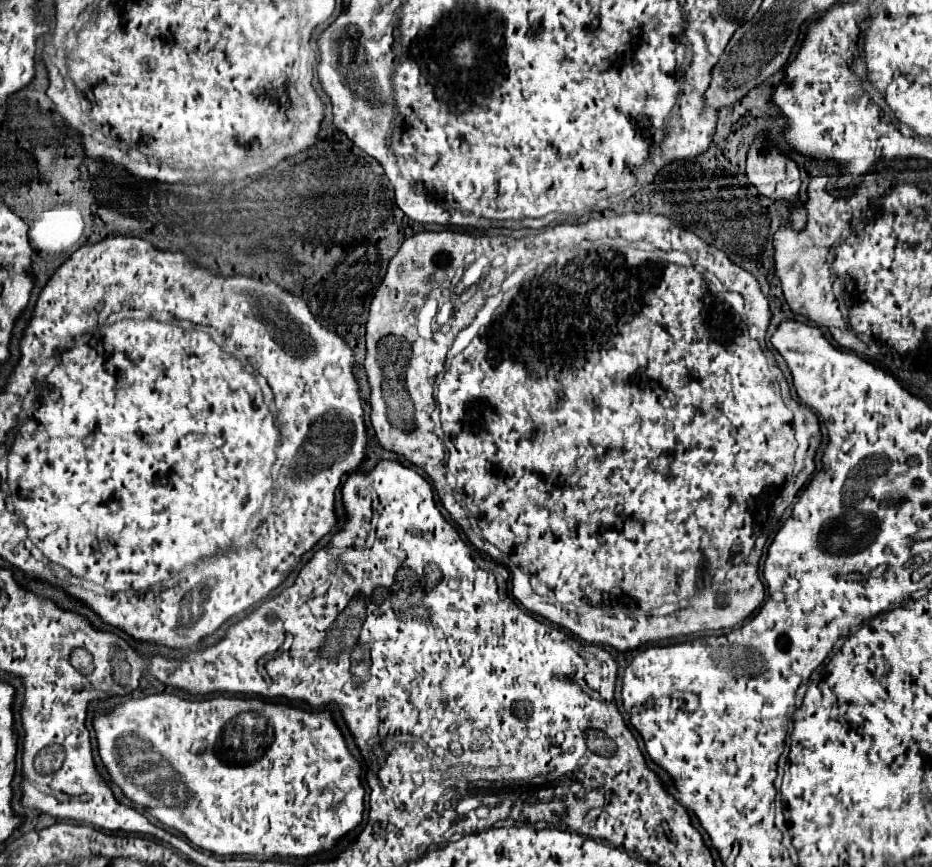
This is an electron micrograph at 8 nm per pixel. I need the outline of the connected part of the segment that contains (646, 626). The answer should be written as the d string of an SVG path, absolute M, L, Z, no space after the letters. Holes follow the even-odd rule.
M637 185L637 186L635 186L635 190L634 190L634 191L633 191L633 195L632 195L632 196L631 196L631 197L630 197L630 198L628 198L628 199L627 199L627 200L626 200L626 192L623 192L623 194L617 194L617 196L611 196L611 198L609 198L609 200L603 200L603 202L601 202L601 204L599 204L599 206L597 206L597 208L596 208L596 210L597 210L597 211L596 211L596 210L593 210L593 212L592 212L592 213L593 213L593 220L591 220L591 219L592 219L592 213L591 213L591 215L590 215L590 216L589 216L589 217L588 217L588 218L586 218L586 219L582 219L582 218L581 218L581 220L580 220L580 221L578 221L578 222L576 222L576 223L568 223L568 222L566 222L566 221L577 221L577 220L578 220L578 218L565 218L565 216L563 216L563 214L557 214L557 212L551 212L551 214L547 214L547 216L541 216L541 218L535 218L535 222L537 222L537 230L535 230L535 228L517 228L517 222L521 222L521 220L511 220L511 222L501 222L501 223L502 223L502 224L503 224L503 226L504 226L504 227L506 227L506 228L509 228L509 229L512 229L512 230L513 230L513 238L509 238L509 236L502 236L502 235L500 235L500 236L490 236L490 235L480 235L480 234L475 234L475 233L471 233L471 232L468 232L468 231L461 231L461 230L451 230L451 229L443 229L443 230L441 230L441 231L423 231L423 232L419 232L419 233L417 233L417 234L415 234L415 236L411 236L411 238L407 238L407 240L405 240L405 242L403 242L403 244L401 244L401 248L399 248L399 252L397 252L397 254L395 254L395 256L393 256L393 258L391 258L391 262L389 262L389 268L387 268L387 274L385 274L385 278L383 278L383 282L381 282L381 286L379 286L379 288L377 288L377 292L375 292L375 296L373 296L373 300L371 300L371 308L369 308L369 320L367 320L367 326L365 326L365 328L367 328L367 334L365 334L365 342L367 342L367 356L365 356L365 372L367 372L367 378L369 378L369 386L371 386L371 396L369 396L369 404L371 404L371 426L373 426L373 430L375 430L375 434L377 434L377 440L379 440L379 444L381 444L381 446L383 446L383 448L385 448L385 450L389 450L389 452L395 452L395 454L399 454L399 456L403 456L403 458L405 458L405 460L409 460L409 462L411 462L411 464L415 464L415 466L417 466L417 468L421 468L421 470L425 470L425 472L427 472L427 476L429 476L429 478L431 478L431 482L433 482L433 486L435 486L435 490L437 490L437 494L439 494L439 498L441 498L441 502L443 502L443 506L445 506L445 510L447 510L447 512L449 512L449 514L451 514L451 518L453 518L453 520L455 520L455 522L457 522L457 524L459 524L459 526L461 526L461 530L463 530L463 532L465 532L465 536L467 536L467 538L469 538L469 542L471 542L471 544L473 544L473 546L475 546L475 548L477 548L477 550L481 550L481 552L483 552L483 554L487 554L487 556L491 556L491 558L493 558L493 560L494 560L494 561L496 561L496 562L499 562L499 563L501 563L501 564L504 564L504 565L505 565L505 566L507 566L507 568L509 568L509 570L511 570L511 574L513 574L513 590L511 590L511 592L513 592L513 596L515 596L515 598L517 598L517 600L519 600L519 602L521 602L521 604L523 604L523 606L525 606L525 608L527 608L527 610L531 610L531 612L535 612L535 614L541 614L541 616L543 616L543 618L547 618L547 620L551 620L551 622L553 622L553 624L557 624L557 626L561 626L561 628L565 628L565 630L569 630L569 632L573 632L573 634L575 634L575 636L579 636L579 638L581 638L581 640L585 640L585 642L593 642L593 644L607 644L607 646L613 646L613 648L617 648L617 650L635 650L635 648L639 648L639 646L643 646L643 644L647 644L647 642L657 642L657 640L665 640L665 638L675 638L675 636L689 636L689 635L695 635L695 634L701 634L701 633L705 633L705 632L709 632L709 631L711 631L711 632L713 632L713 631L716 631L716 630L725 630L725 628L733 628L733 626L739 626L739 624L741 624L741 622L743 622L743 620L745 620L745 618L749 618L749 614L751 614L751 612L753 612L753 610L755 610L755 608L759 608L759 606L761 606L761 604L763 604L763 598L765 598L765 590L763 590L763 584L761 584L761 580L759 580L759 574L757 574L757 562L759 562L759 556L761 556L761 548L763 548L763 544L765 544L765 540L767 540L767 536L769 536L769 534L767 534L767 532L769 532L769 530L765 530L765 526L767 526L767 522L769 522L769 514L765 514L765 512L771 512L771 508L773 508L773 502L775 502L775 500L777 500L777 498L779 498L779 494L781 494L781 488L783 488L783 484L785 484L785 482L787 482L787 484L789 484L789 480L793 480L793 476L789 476L789 474L791 474L791 472L793 472L793 474L795 474L795 472L801 472L801 468L803 468L803 466L807 466L807 468L809 468L809 470L815 470L815 454L817 454L817 450L819 450L819 446L821 446L821 432L819 432L819 426L817 426L817 416L815 416L815 414L813 414L813 412L811 412L811 410L809 410L809 408L805 408L805 406L801 406L801 404L799 404L799 402L795 402L795 400L793 400L793 410L789 410L789 408L787 408L787 406L785 406L785 402L783 402L783 396L781 396L781 388L779 388L779 386L785 386L785 388L787 388L787 386L786 386L786 384L787 384L787 382L786 382L786 381L784 381L784 376L783 376L783 373L782 373L782 371L781 371L781 370L780 370L780 369L779 369L779 368L778 368L778 367L777 367L777 365L776 365L776 361L775 361L775 358L774 358L774 354L773 354L773 353L772 353L772 351L771 351L771 350L769 350L769 349L768 349L768 348L767 348L767 347L766 347L766 346L767 346L767 345L766 345L766 340L765 340L765 335L766 335L766 332L767 332L767 329L768 329L768 326L769 326L769 318L771 318L771 310L769 310L769 304L767 304L767 298L765 298L765 296L763 296L763 292L761 292L761 288L759 288L759 284L757 284L757 280L755 280L755 276L753 276L753 274L749 274L749 272L745 272L745 270L744 270L744 269L743 269L743 268L739 268L739 266L735 266L735 264L733 264L733 262L731 262L731 260L729 260L729 258L727 258L727 254L725 254L725 252L721 252L721 250L719 250L719 248L715 248L715 246L711 246L711 244L707 244L707 242L703 242L703 240L701 240L701 238L699 238L699 236L697 236L697 234L693 234L693 232L689 232L689 230L685 230L685 228L681 228L681 226L677 226L677 224L675 224L675 222L673 222L673 220L671 220L671 218L665 218L665 216L659 216L659 214L651 214L651 212L648 212L648 210L645 210L645 212L641 212L641 206L639 206L639 208L633 208L633 200L641 200L641 194L639 194L639 187L638 187L638 185ZM435 402L436 402L436 405L437 405L437 408L436 408L436 411L435 411L435 412L436 412L436 413L439 413L439 415L438 415L438 417L439 417L439 420L440 420L440 408L441 408L441 420L440 420L440 423L441 423L441 427L442 427L442 424L443 424L443 428L442 428L442 430L443 430L443 432L445 432L445 439L444 439L444 446L445 446L445 448L443 448L443 440L441 440L441 438L439 438L439 436L437 436L437 434L435 434L435 426L433 426L433 420L431 420L431 412L433 412L433 410L435 410ZM473 440L479 440L479 442L483 442L483 444L479 444L479 450L477 450L477 444L475 444L475 442L473 442Z

